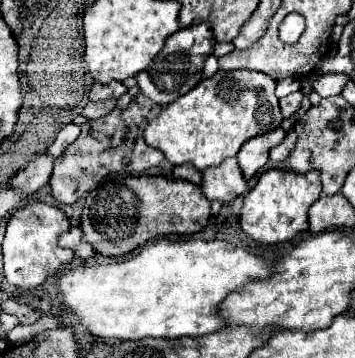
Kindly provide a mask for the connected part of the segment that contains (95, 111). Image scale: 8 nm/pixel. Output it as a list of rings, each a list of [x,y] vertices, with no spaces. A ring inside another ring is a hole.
[[[106,99],[106,101],[98,101],[98,103],[88,101],[86,107],[82,109],[82,115],[86,119],[98,119],[98,117],[106,115],[108,111],[112,111],[114,107],[116,107],[116,99]]]

